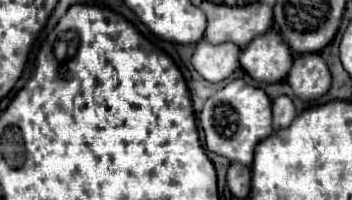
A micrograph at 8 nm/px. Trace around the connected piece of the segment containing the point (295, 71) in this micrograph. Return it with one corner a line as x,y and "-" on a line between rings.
318,53
298,55
288,73
288,83
296,97
312,101
330,89
330,71

